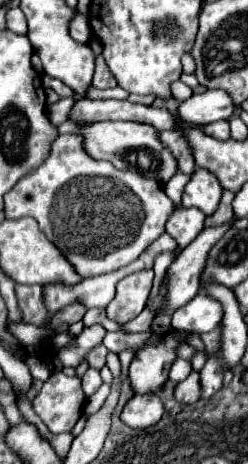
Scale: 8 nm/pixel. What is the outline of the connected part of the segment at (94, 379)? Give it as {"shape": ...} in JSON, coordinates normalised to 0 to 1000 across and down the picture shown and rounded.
{"shape":[[[363,791],[363,795],[339,804],[339,813],[331,813],[331,843],[339,843],[339,851],[347,851],[347,856],[379,851],[379,847],[403,838],[403,830],[411,830],[403,804]]]}

